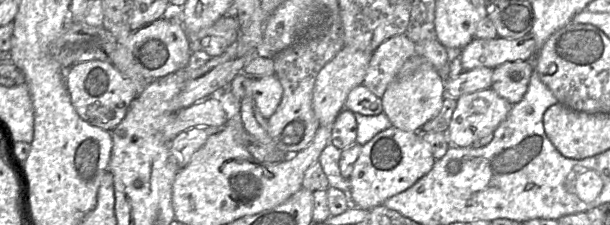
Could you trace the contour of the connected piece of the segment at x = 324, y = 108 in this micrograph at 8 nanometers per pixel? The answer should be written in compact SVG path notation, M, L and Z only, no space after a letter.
M344 46L337 55L328 62L316 78L312 107L320 126L333 124L338 114L345 108L348 94L355 87L362 85L372 54Z

